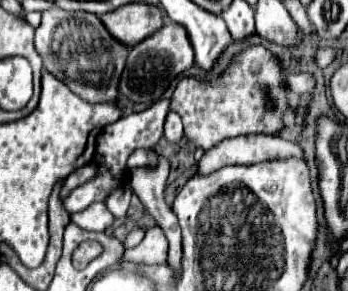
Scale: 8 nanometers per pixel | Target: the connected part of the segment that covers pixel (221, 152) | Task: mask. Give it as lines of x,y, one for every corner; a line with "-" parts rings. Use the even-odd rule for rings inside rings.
236,136
228,138
208,150
198,162
198,176
208,176
226,164
256,164
262,160
278,158
300,158
304,160
304,150
296,142
288,142
280,136

